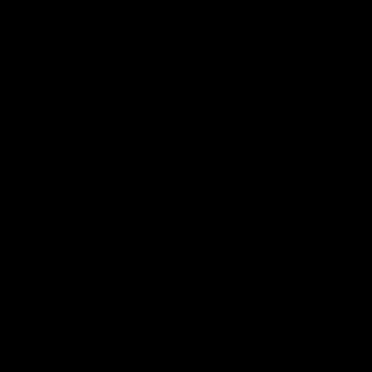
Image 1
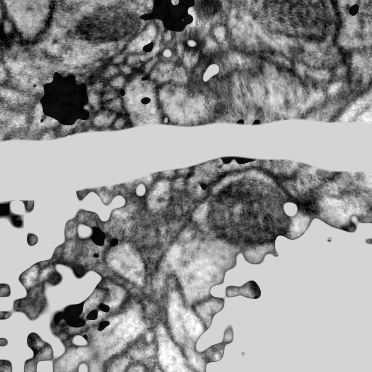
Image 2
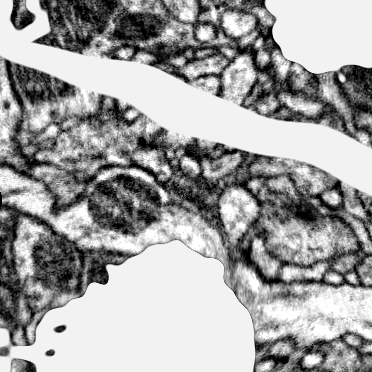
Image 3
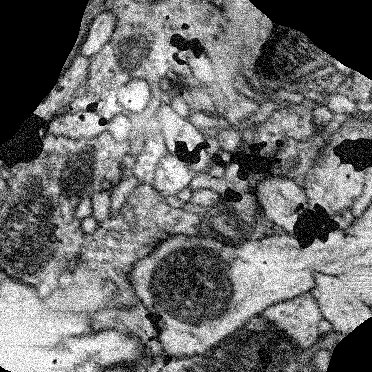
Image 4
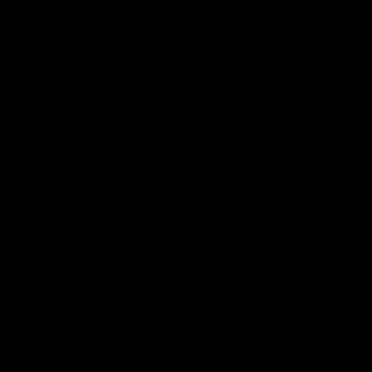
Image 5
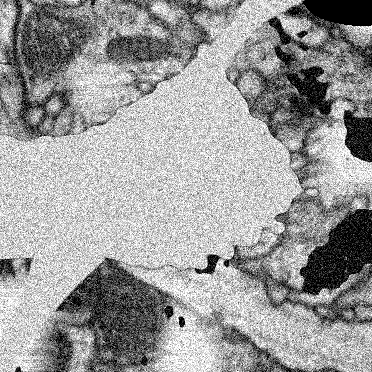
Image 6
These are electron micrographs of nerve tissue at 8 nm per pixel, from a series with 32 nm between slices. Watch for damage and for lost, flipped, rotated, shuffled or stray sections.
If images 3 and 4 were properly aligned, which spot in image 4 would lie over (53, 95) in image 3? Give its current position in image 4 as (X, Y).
(48, 258)

